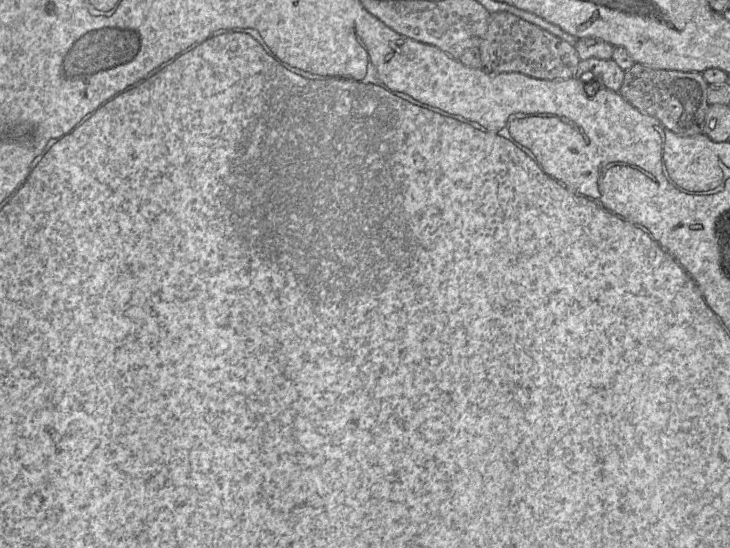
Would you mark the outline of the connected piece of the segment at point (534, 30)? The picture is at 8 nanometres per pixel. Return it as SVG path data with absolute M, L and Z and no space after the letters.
M508 12L492 13L488 30L479 46L482 69L488 73L519 73L540 80L565 80L574 78L581 61L574 46L556 37L548 31L529 23Z

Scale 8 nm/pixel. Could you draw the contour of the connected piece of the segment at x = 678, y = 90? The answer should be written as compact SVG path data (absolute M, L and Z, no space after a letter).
M635 63L625 71L618 93L641 113L658 119L672 132L683 137L692 137L704 133L709 108L708 87L709 84L699 72L654 69Z

